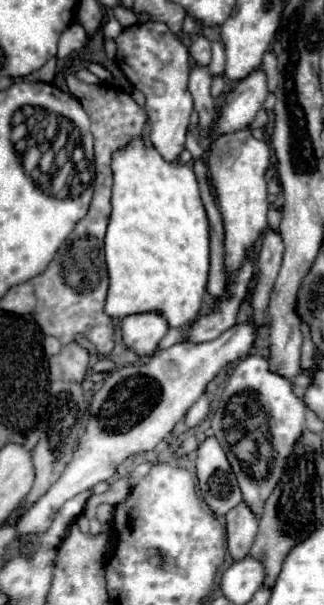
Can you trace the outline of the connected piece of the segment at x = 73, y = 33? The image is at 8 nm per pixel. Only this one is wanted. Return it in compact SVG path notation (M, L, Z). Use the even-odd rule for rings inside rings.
M73 22L59 38L59 50L57 50L57 58L67 58L69 54L73 54L75 50L79 50L83 44L87 42L87 32L79 22Z

